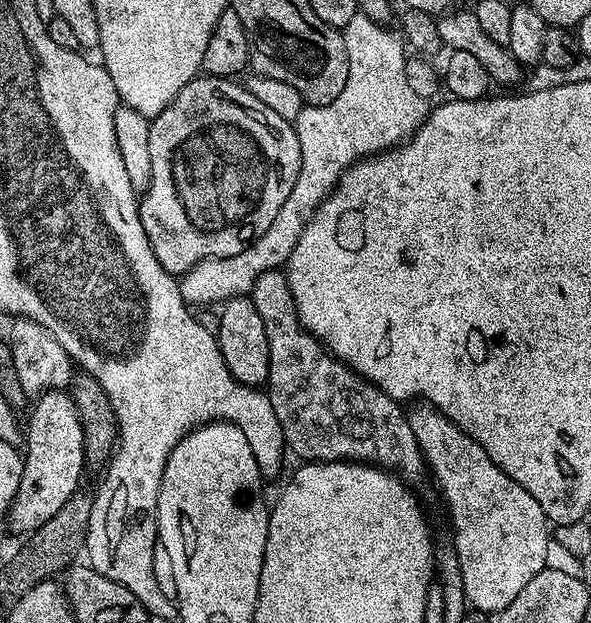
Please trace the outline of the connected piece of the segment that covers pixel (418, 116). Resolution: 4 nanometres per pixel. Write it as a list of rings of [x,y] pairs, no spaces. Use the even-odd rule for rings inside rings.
[[[364,18],[347,24],[342,30],[348,55],[346,86],[342,86],[342,94],[338,94],[334,102],[306,106],[298,114],[294,127],[300,147],[300,169],[290,198],[282,202],[274,222],[270,222],[266,231],[246,250],[230,258],[198,262],[179,277],[180,293],[187,304],[219,305],[234,296],[251,293],[252,283],[264,272],[287,265],[309,218],[331,194],[336,181],[350,165],[365,156],[387,152],[416,135],[428,116],[430,104],[407,85],[406,44],[390,28]]]

